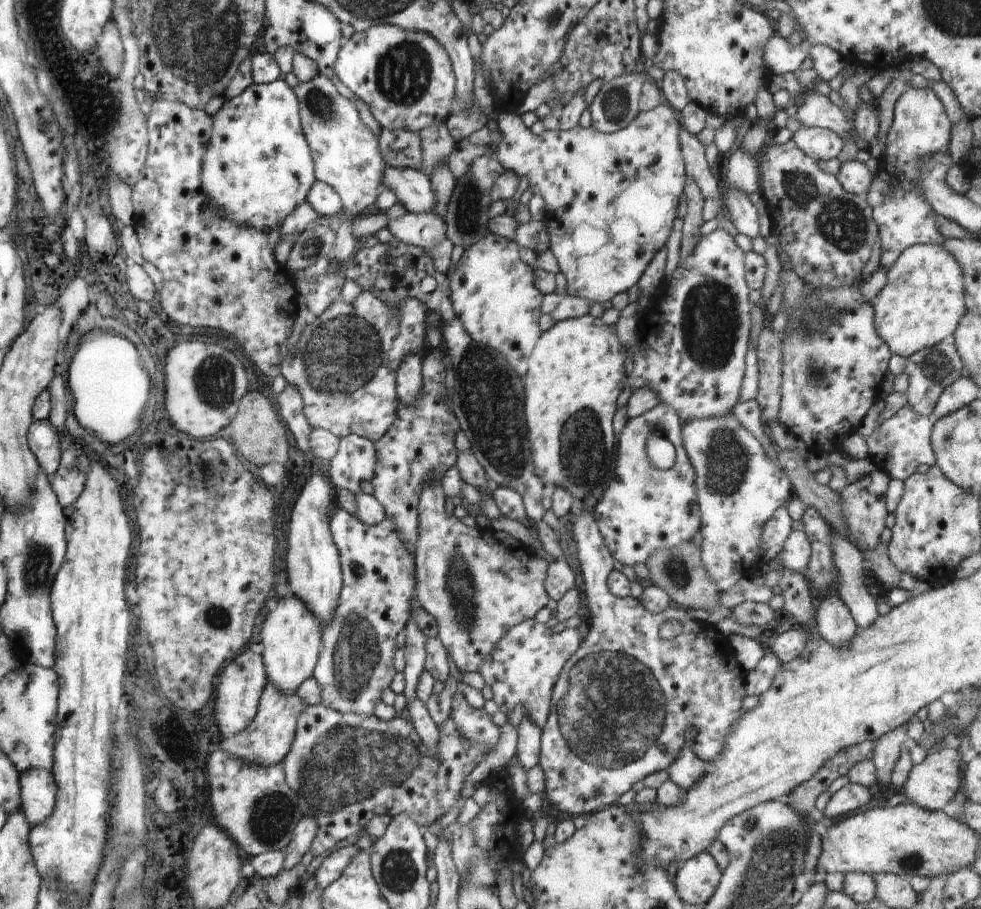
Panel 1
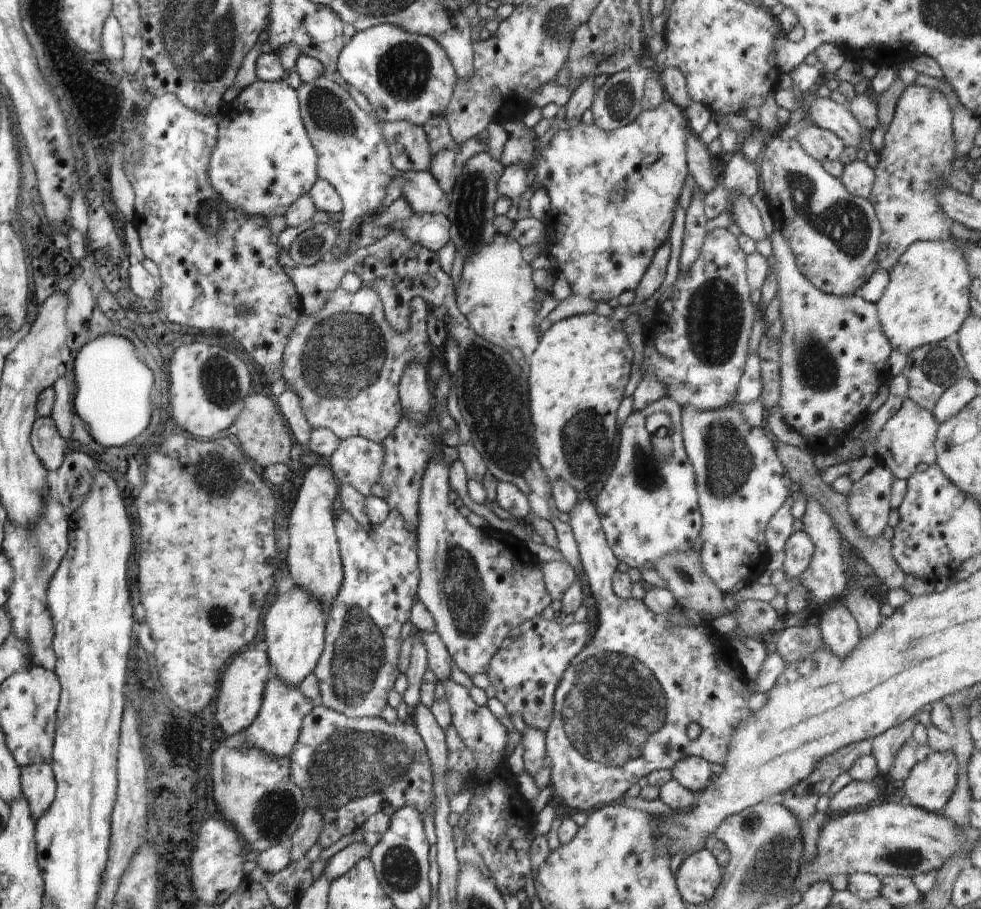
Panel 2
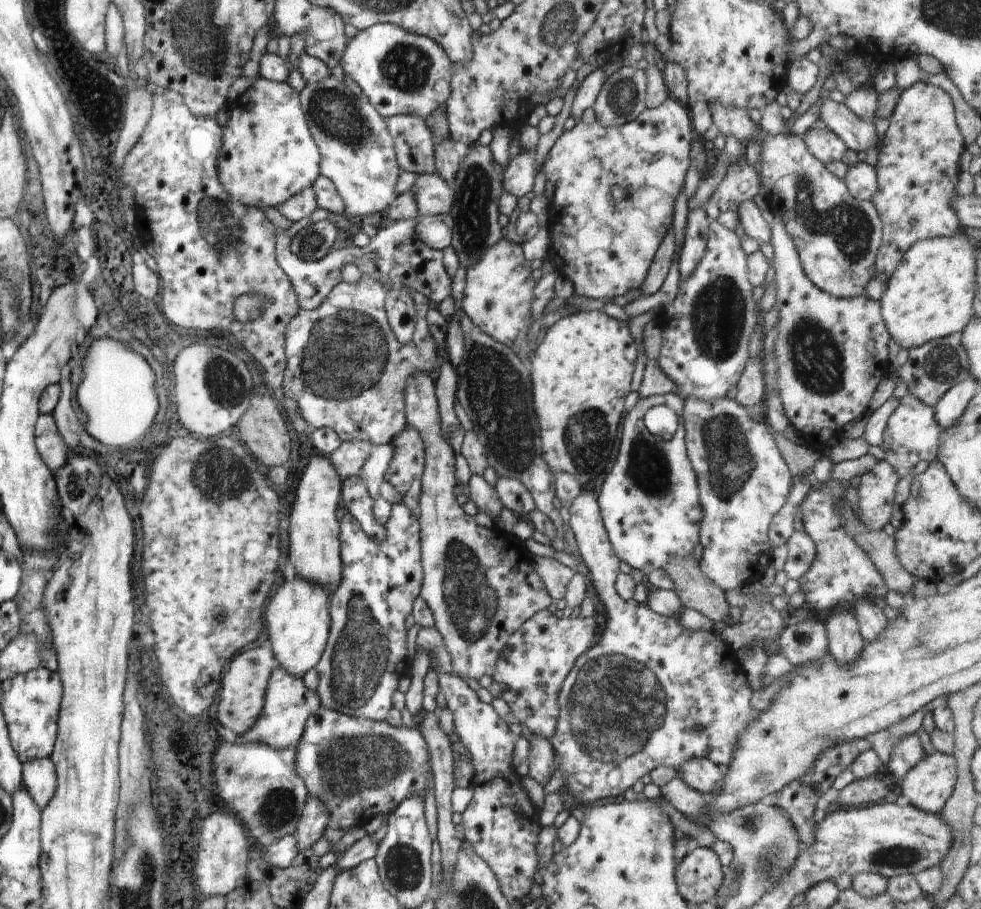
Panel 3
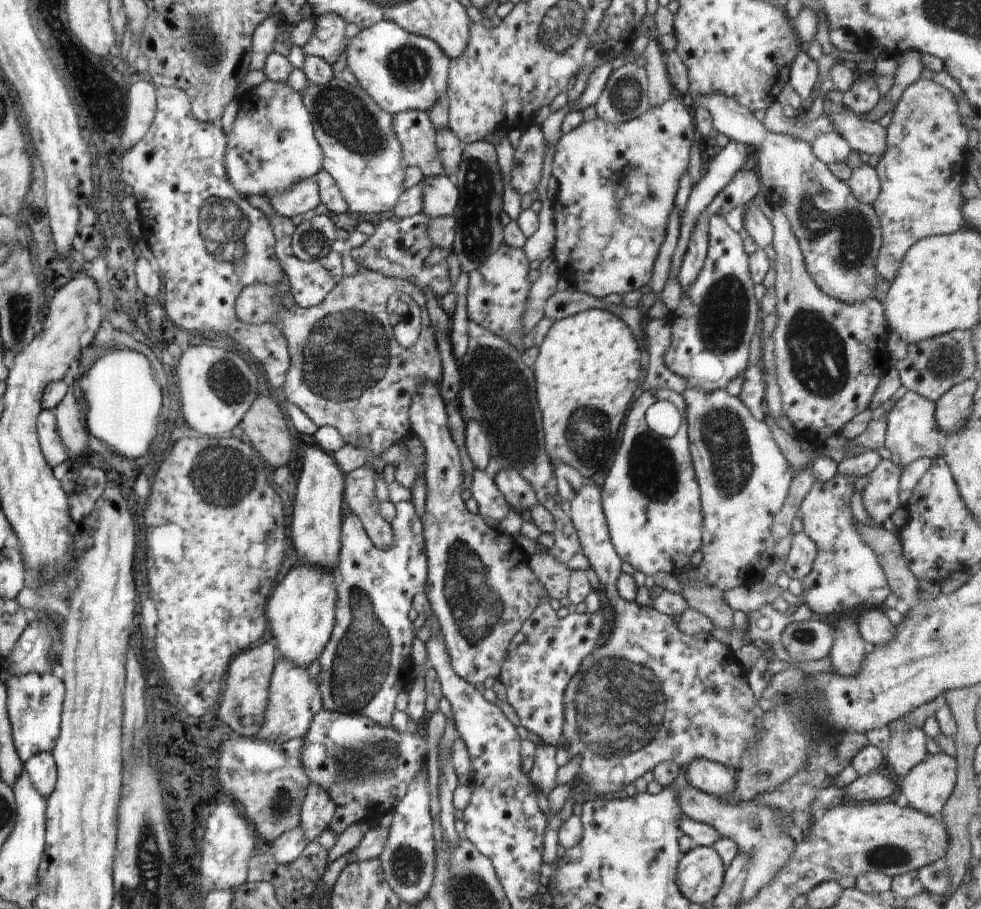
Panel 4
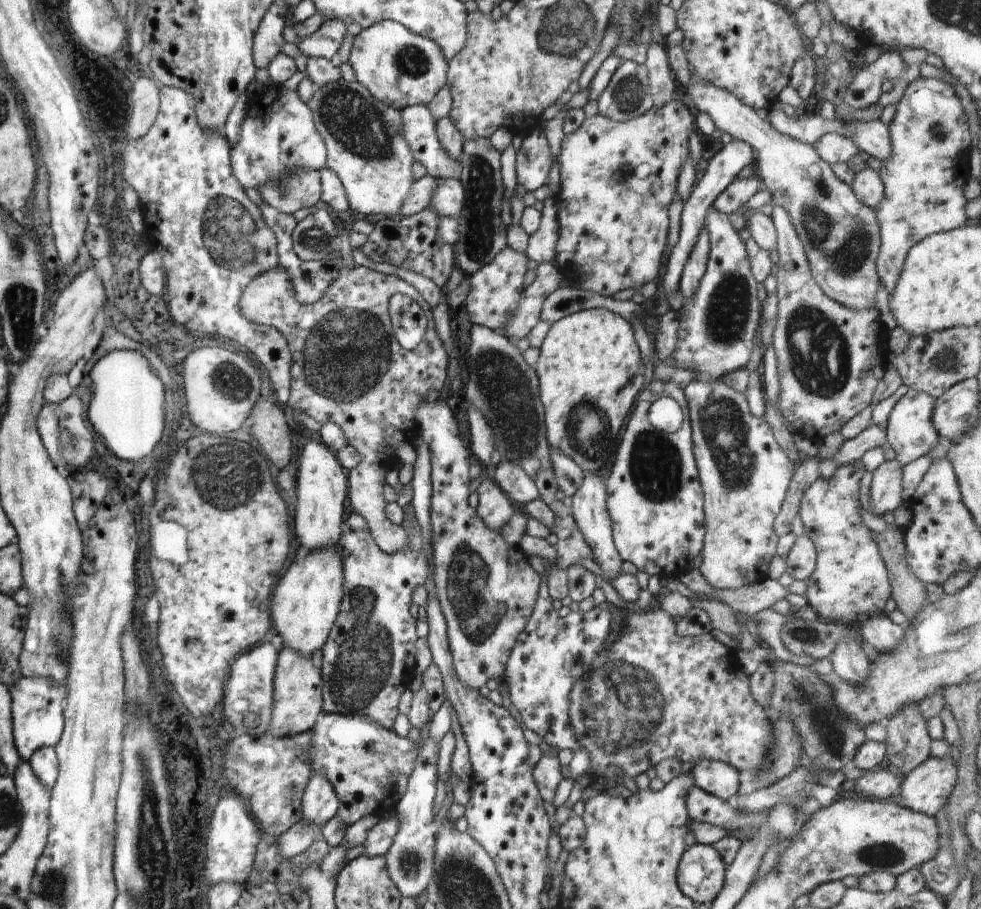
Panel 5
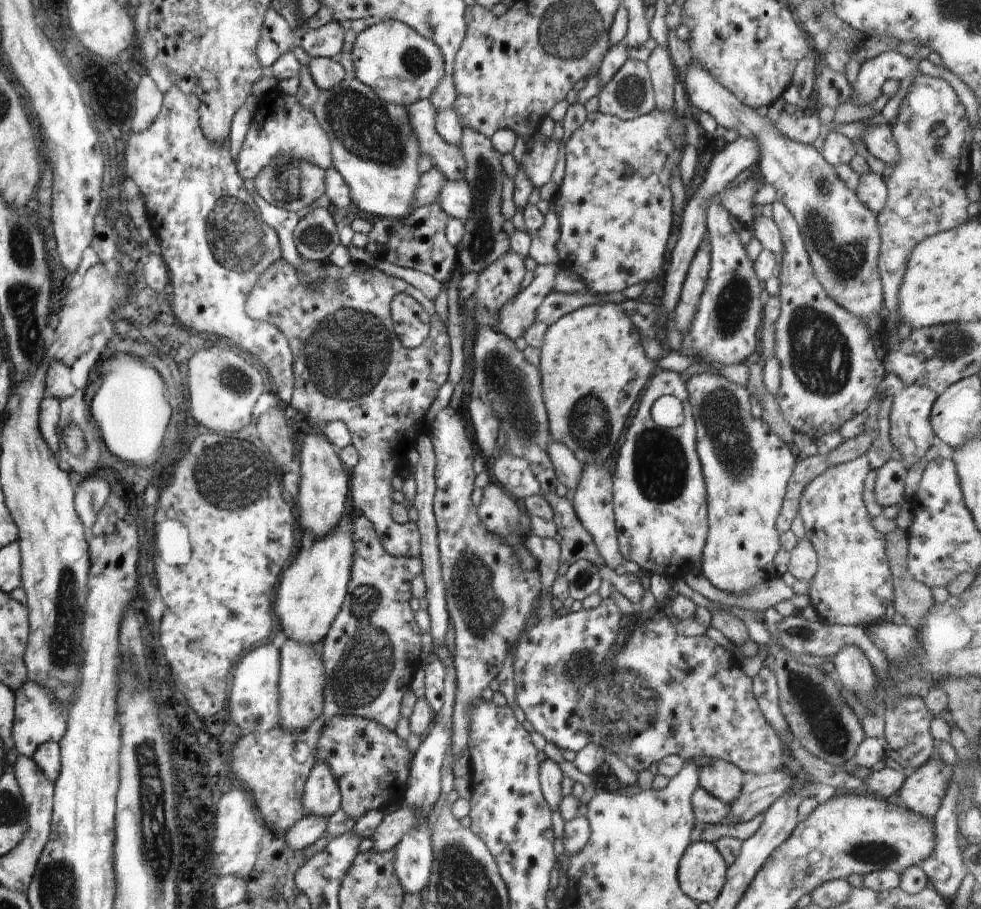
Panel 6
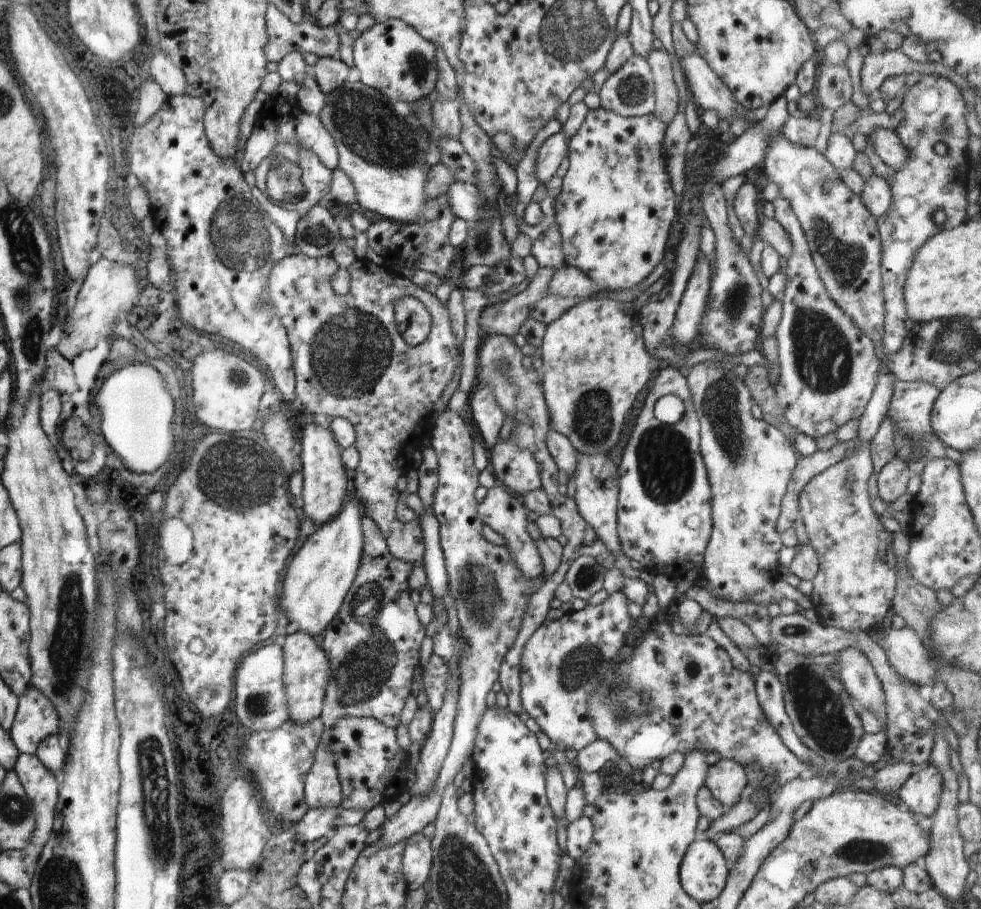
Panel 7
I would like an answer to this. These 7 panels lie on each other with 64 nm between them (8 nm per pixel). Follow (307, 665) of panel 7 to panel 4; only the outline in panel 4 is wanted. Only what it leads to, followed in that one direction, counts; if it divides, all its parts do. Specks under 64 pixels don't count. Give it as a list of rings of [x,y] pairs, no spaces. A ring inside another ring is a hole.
[[[278,656],[269,684],[264,722],[255,737],[281,745],[292,739],[302,739],[308,732],[312,717],[322,708],[323,702],[317,680],[311,678],[307,669],[296,667],[289,660]]]

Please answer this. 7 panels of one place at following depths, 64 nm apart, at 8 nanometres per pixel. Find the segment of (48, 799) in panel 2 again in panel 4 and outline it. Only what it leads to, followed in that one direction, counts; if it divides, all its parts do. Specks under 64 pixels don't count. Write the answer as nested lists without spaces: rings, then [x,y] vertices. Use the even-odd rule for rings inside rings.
[[[51,752],[36,753],[23,765],[26,767],[32,786],[47,800],[55,792],[55,786],[58,784],[58,767],[54,755]]]

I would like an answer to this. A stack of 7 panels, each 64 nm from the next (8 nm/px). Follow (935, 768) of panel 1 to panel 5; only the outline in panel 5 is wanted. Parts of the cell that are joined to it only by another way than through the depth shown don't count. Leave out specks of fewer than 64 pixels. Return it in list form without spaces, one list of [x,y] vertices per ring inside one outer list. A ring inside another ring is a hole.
[[[930,756],[902,781],[902,803],[909,809],[935,817],[945,806],[956,781],[957,765],[950,756]]]

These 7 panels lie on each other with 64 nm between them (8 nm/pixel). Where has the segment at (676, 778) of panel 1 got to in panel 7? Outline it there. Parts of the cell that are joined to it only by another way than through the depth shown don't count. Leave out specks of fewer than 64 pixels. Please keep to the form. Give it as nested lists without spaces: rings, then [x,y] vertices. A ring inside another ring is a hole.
[[[721,758],[708,767],[703,785],[717,801],[731,808],[740,800],[740,794],[747,785],[747,776],[741,764]]]

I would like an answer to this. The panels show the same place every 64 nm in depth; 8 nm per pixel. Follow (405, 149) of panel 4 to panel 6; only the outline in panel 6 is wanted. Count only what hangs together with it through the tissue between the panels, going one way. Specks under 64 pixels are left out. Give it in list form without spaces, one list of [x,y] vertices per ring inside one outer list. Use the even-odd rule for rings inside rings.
[[[420,99],[407,107],[412,134],[421,154],[432,160],[433,167],[441,171],[448,181],[465,178],[467,162],[461,147],[448,144],[435,129],[435,108],[430,99]]]

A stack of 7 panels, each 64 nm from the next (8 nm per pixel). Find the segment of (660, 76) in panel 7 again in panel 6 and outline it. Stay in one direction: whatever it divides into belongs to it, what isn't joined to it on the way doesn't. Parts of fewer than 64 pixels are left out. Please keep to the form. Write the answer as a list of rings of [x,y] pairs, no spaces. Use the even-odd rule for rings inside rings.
[[[657,45],[646,62],[653,84],[655,108],[659,111],[674,109],[674,83],[676,69],[669,50]]]

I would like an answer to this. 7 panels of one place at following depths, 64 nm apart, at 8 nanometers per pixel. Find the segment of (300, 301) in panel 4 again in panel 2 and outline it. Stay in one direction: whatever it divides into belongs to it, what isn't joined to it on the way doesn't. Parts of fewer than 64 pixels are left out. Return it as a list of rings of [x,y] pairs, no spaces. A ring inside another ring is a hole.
[[[389,228],[388,235],[380,240],[376,239],[374,244],[367,247],[352,245],[345,255],[330,263],[323,263],[322,261],[321,264],[310,265],[309,267],[299,265],[290,258],[288,252],[279,252],[279,263],[292,279],[301,298],[302,313],[306,315],[316,314],[324,308],[330,294],[340,287],[340,281],[347,271],[358,274],[362,284],[370,283],[373,286],[373,289],[379,294],[379,299],[382,301],[386,320],[397,333],[407,332],[411,316],[409,302],[414,297],[422,297],[431,310],[436,307],[446,308],[448,338],[449,336],[454,338],[454,342],[458,345],[458,352],[460,352],[459,369],[455,374],[456,398],[460,414],[462,414],[464,422],[470,428],[471,444],[480,453],[488,472],[496,480],[500,483],[512,483],[525,493],[529,502],[530,516],[540,517],[549,521],[557,517],[557,514],[548,506],[548,499],[551,497],[552,490],[551,482],[545,477],[544,471],[536,458],[538,454],[534,438],[535,428],[529,411],[529,375],[520,368],[520,365],[507,350],[488,342],[470,328],[467,318],[457,308],[455,285],[450,275],[442,271],[437,252],[428,250],[422,245],[416,245],[411,240],[408,240],[402,232]],[[430,280],[434,280],[436,286],[431,287],[428,285]]]

